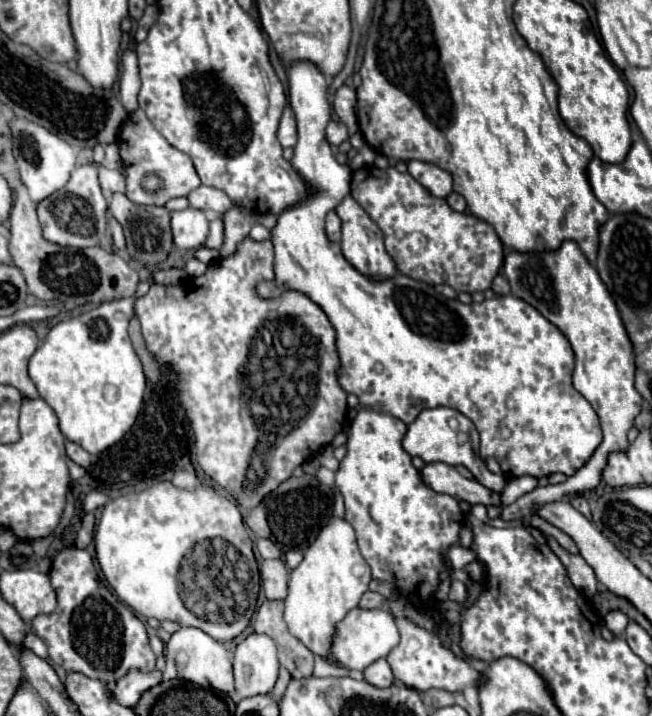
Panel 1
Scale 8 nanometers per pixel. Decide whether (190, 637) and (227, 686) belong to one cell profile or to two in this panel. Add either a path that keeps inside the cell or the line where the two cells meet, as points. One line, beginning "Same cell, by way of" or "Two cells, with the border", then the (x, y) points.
Same cell, by way of (202, 663)

